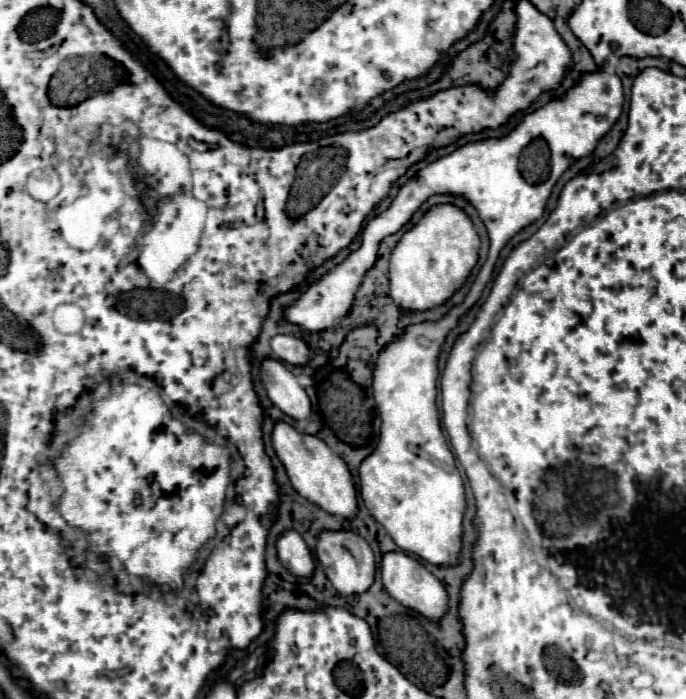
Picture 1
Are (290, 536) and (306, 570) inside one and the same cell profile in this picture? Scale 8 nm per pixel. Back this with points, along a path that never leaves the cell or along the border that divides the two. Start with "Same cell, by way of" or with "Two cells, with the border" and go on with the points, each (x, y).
Same cell, by way of (294, 554)

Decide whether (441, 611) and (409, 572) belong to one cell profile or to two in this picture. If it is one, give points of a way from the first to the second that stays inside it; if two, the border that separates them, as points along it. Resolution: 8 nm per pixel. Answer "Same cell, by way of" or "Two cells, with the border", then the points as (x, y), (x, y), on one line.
Same cell, by way of (426, 588)

